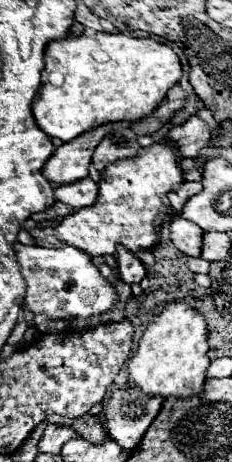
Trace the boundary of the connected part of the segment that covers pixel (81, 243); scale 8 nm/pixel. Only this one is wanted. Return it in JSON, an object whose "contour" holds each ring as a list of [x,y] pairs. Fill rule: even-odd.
{"contour":[[[166,143],[142,147],[134,159],[114,161],[102,171],[96,203],[84,209],[76,209],[60,223],[40,223],[34,229],[28,229],[34,245],[72,245],[90,257],[116,255],[118,245],[124,245],[132,253],[152,249],[158,241],[162,219],[170,211],[166,195],[182,183],[182,169],[178,167],[180,161],[182,159],[178,151]]]}

